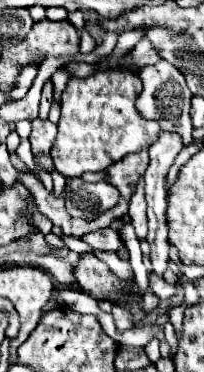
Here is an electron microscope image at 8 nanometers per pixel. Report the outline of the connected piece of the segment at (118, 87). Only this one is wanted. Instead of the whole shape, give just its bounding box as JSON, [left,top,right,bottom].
[51,70,161,176]

